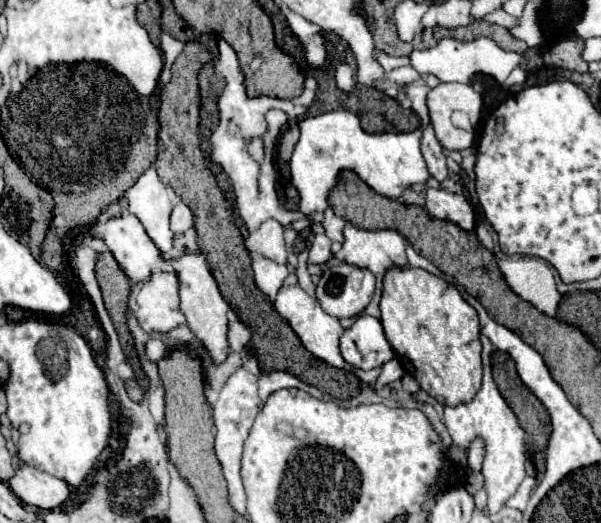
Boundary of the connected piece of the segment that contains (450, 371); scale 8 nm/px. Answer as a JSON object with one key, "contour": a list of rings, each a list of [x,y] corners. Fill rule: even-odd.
{"contour":[[[418,267],[388,269],[380,311],[386,339],[396,351],[398,361],[426,393],[446,405],[458,405],[476,395],[482,383],[480,325],[476,309],[460,297],[454,285]]]}

